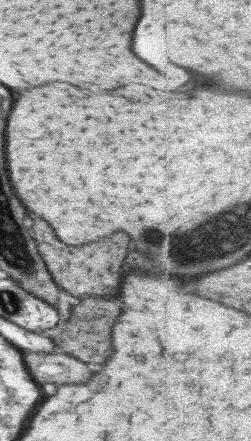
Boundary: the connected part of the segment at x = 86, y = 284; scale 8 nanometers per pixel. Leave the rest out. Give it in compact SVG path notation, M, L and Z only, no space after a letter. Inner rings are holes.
M38 217L34 219L32 233L34 233L36 251L56 286L79 299L82 297L99 298L101 295L118 293L120 263L124 261L126 247L128 247L128 235L126 233L118 231L118 233L114 233L102 241L90 243L90 245L81 244L77 248L68 246L68 251L66 251L66 249L62 249L62 243L58 245L58 241L54 241L54 233L50 233L50 231L52 231L50 225L46 225L42 219L38 219ZM94 251L100 251L100 253L94 253Z

